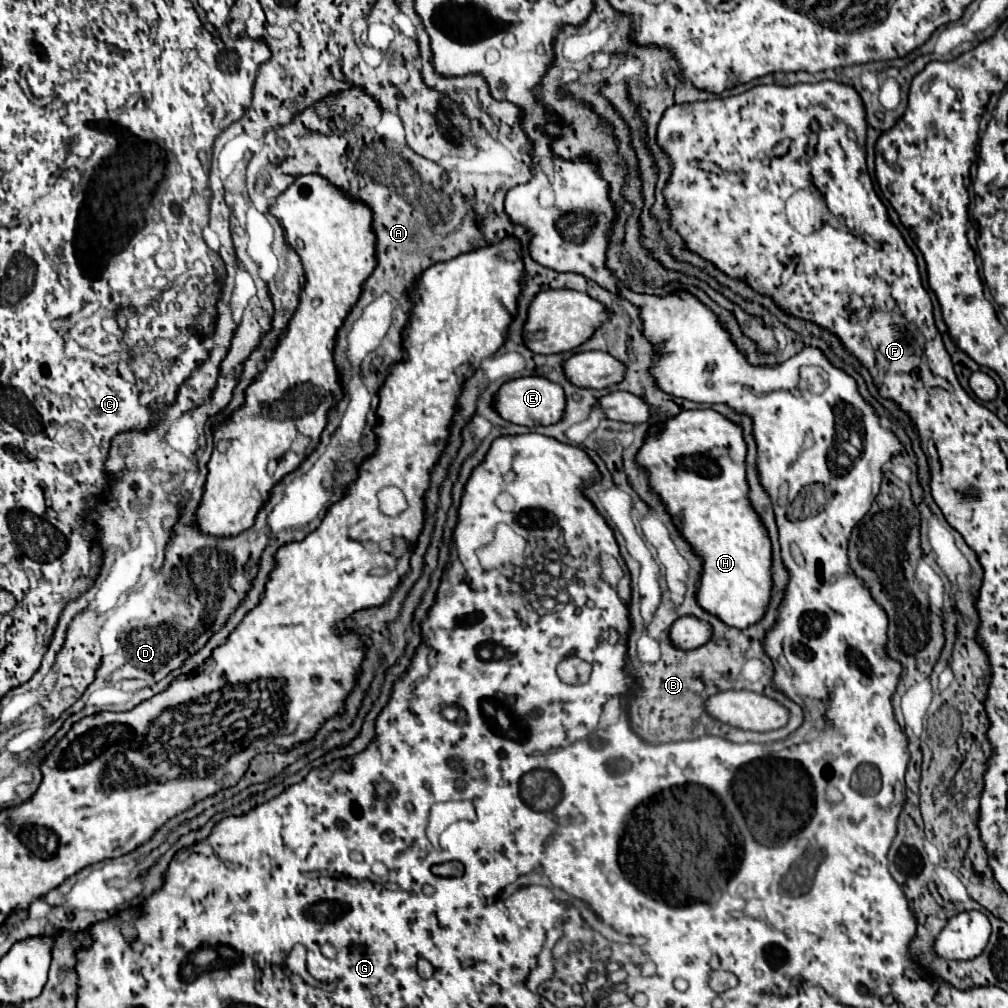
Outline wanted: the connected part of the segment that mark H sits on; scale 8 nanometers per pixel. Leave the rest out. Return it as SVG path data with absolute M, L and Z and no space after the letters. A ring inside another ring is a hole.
M688 410L676 418L670 418L662 428L652 428L642 450L638 452L638 462L650 472L650 486L660 494L666 504L668 514L682 530L692 548L704 558L702 582L696 594L698 604L720 616L728 626L748 628L760 622L768 610L772 598L772 544L760 514L754 510L746 480L746 442L742 436L742 426L730 422L720 412Z

